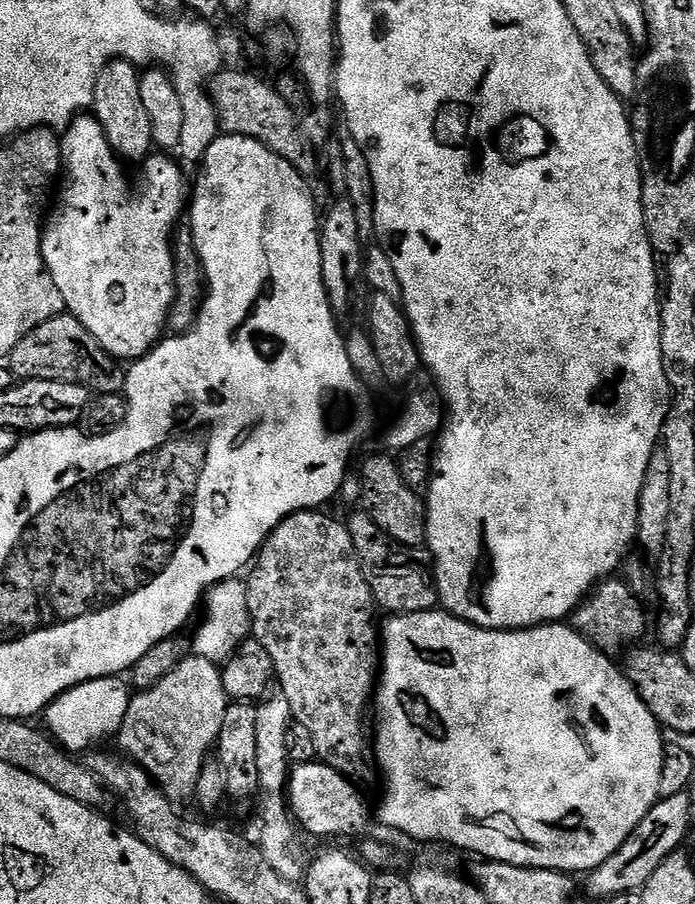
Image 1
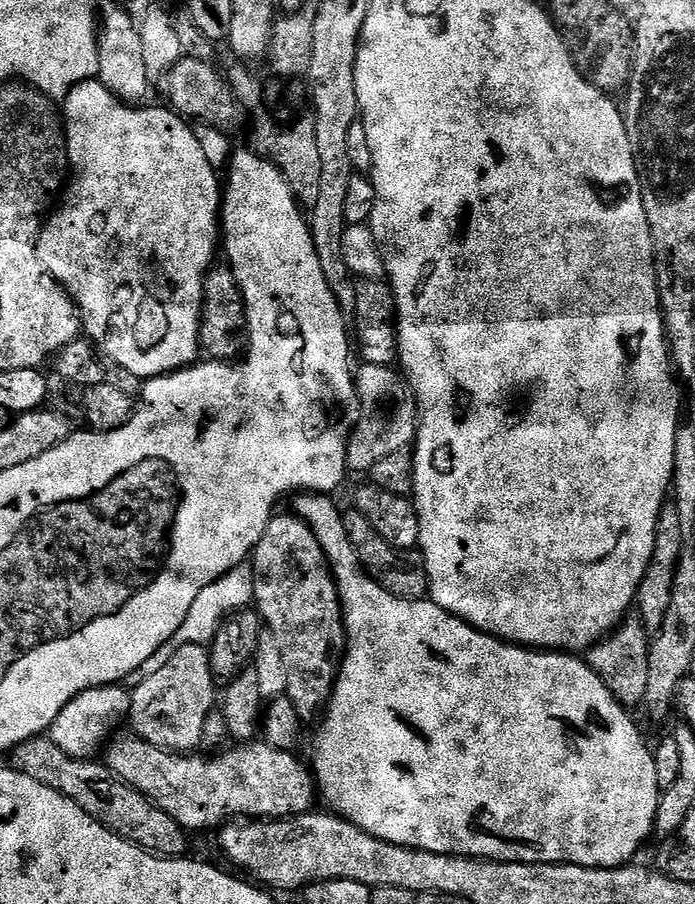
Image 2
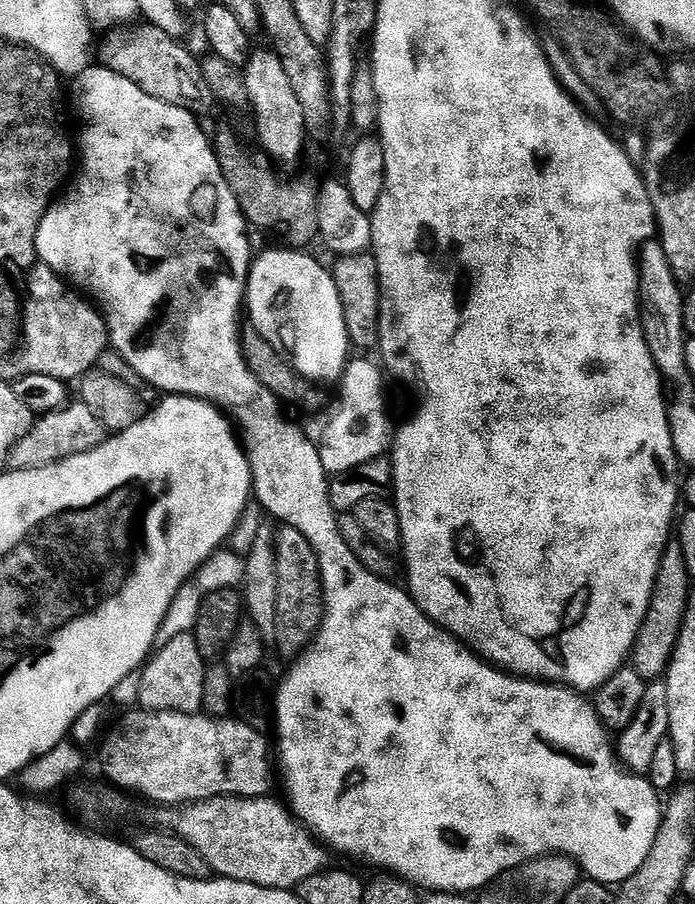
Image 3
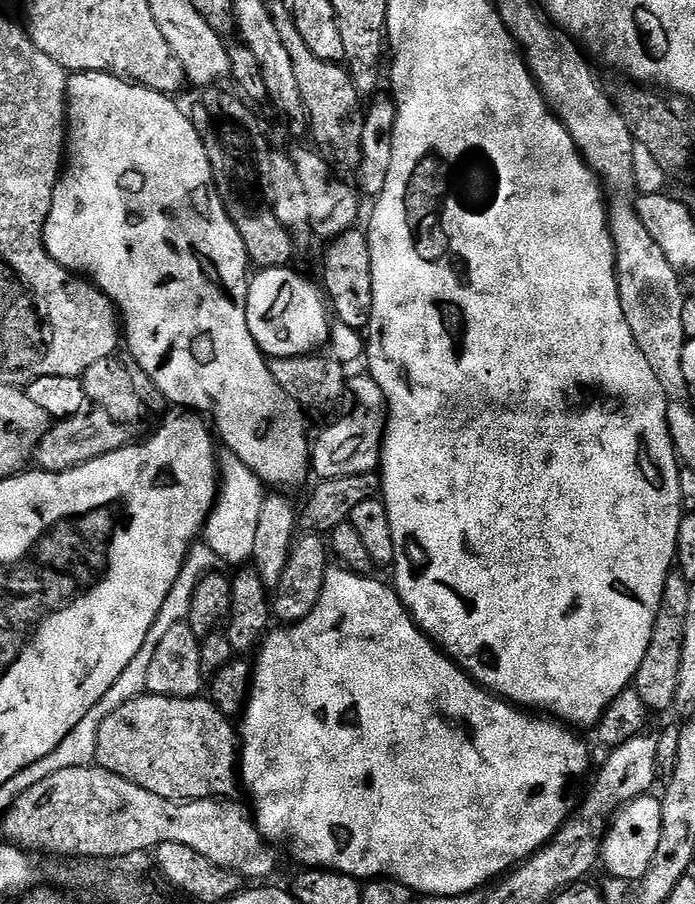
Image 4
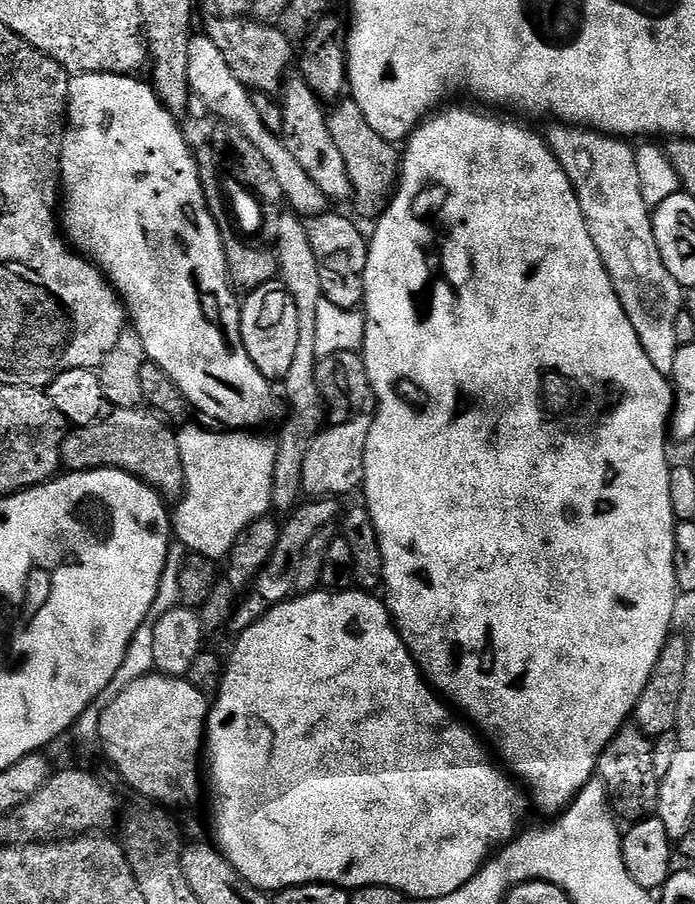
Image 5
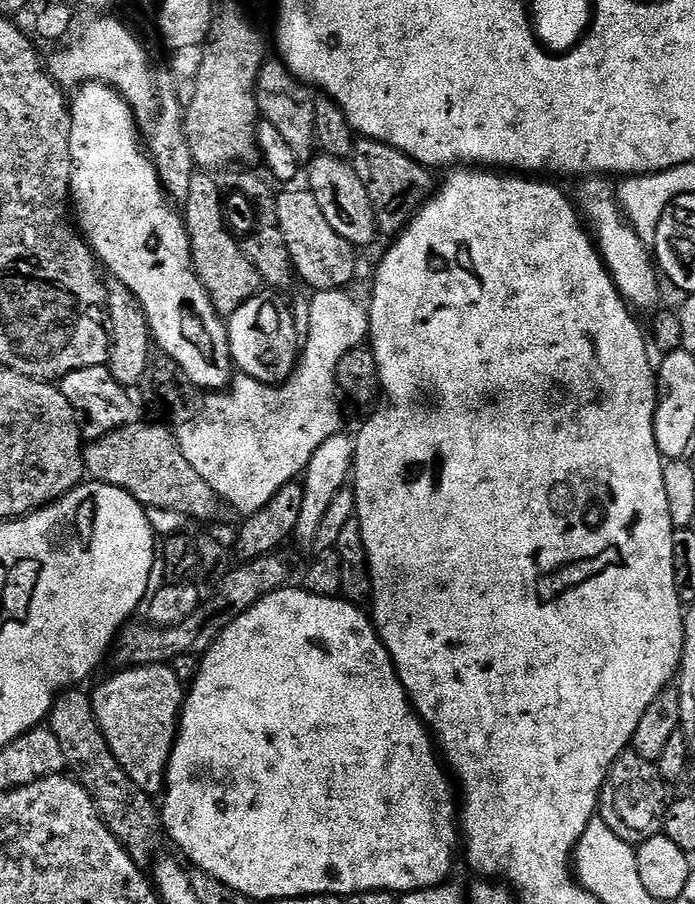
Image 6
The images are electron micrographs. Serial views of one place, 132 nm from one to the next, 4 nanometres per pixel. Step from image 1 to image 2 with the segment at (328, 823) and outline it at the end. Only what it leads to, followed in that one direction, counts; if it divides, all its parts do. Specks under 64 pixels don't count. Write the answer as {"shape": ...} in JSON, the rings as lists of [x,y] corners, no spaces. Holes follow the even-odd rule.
{"shape":[[[127,735],[109,739],[102,756],[103,763],[107,764],[116,779],[141,792],[151,804],[157,804],[189,833],[204,832],[207,828],[216,830],[237,818],[287,820],[293,816],[303,816],[305,812],[313,811],[315,804],[312,803],[318,800],[316,781],[309,765],[305,761],[303,764],[299,755],[276,749],[267,742],[244,742],[239,746],[232,746],[236,748],[229,747],[213,755],[213,760],[207,760],[209,757],[204,754],[166,752],[162,748],[150,746],[150,742],[146,742],[141,736]]]}

